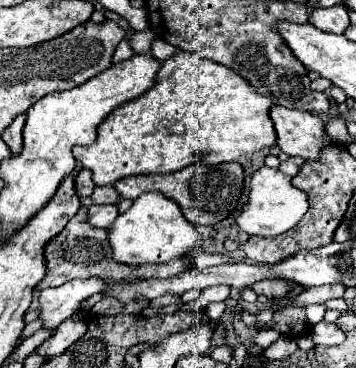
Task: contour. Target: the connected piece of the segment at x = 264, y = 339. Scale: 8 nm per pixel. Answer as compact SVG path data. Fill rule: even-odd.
M269 329L269 331L257 331L255 335L253 335L253 343L255 345L259 345L259 347L269 347L273 341L277 341L281 335L277 333L277 331L273 331L273 329Z

